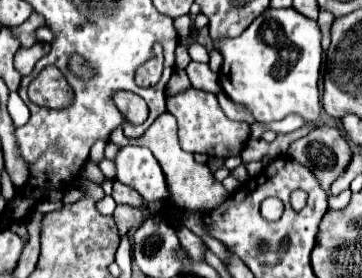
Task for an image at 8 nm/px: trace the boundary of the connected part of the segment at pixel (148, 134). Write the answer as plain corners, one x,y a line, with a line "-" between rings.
162,114
154,120
154,124
136,140
130,140
122,134
120,128
116,128
110,134
110,142
114,142
116,146
126,146
126,144
138,144
138,146
146,146
152,150
154,158
158,160
164,176
166,176
166,184
168,184
168,192
170,192
170,204
182,210
192,210
192,212
210,212
212,208
220,206
226,198
228,192
224,190
222,184
218,184
210,172
210,168
206,164
198,164
194,160
192,154
184,152
180,148
178,142
178,128
176,128
176,118
172,114

